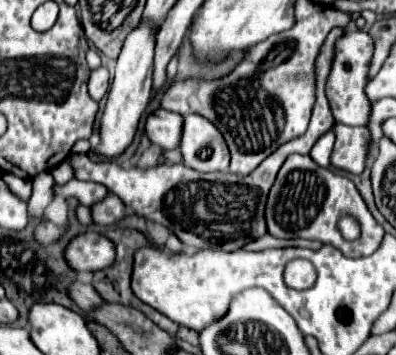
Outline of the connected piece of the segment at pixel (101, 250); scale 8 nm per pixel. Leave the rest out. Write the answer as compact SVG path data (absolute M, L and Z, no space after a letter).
M86 232L68 244L66 260L76 272L104 270L114 262L114 244L110 244L102 234Z

